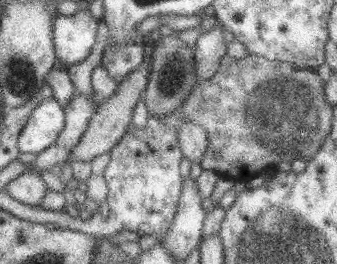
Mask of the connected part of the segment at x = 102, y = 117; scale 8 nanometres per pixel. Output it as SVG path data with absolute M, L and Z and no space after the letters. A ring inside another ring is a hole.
M145 61L135 72L132 72L123 82L119 83L118 91L113 97L105 99L96 115L92 118L92 123L88 131L84 134L84 139L79 146L69 156L68 162L88 161L93 162L98 156L111 152L124 136L128 135L133 125L133 116L135 116L135 108L139 106L139 102L143 100L143 92L148 90L153 74L153 61Z

